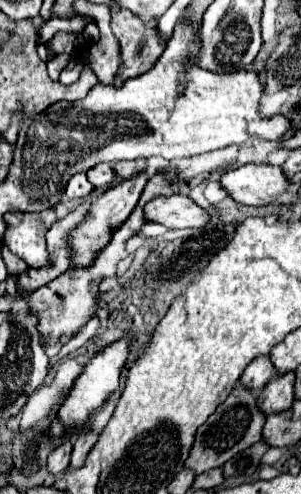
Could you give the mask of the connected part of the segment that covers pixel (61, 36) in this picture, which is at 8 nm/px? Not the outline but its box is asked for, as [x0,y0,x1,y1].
[50,33,76,55]

